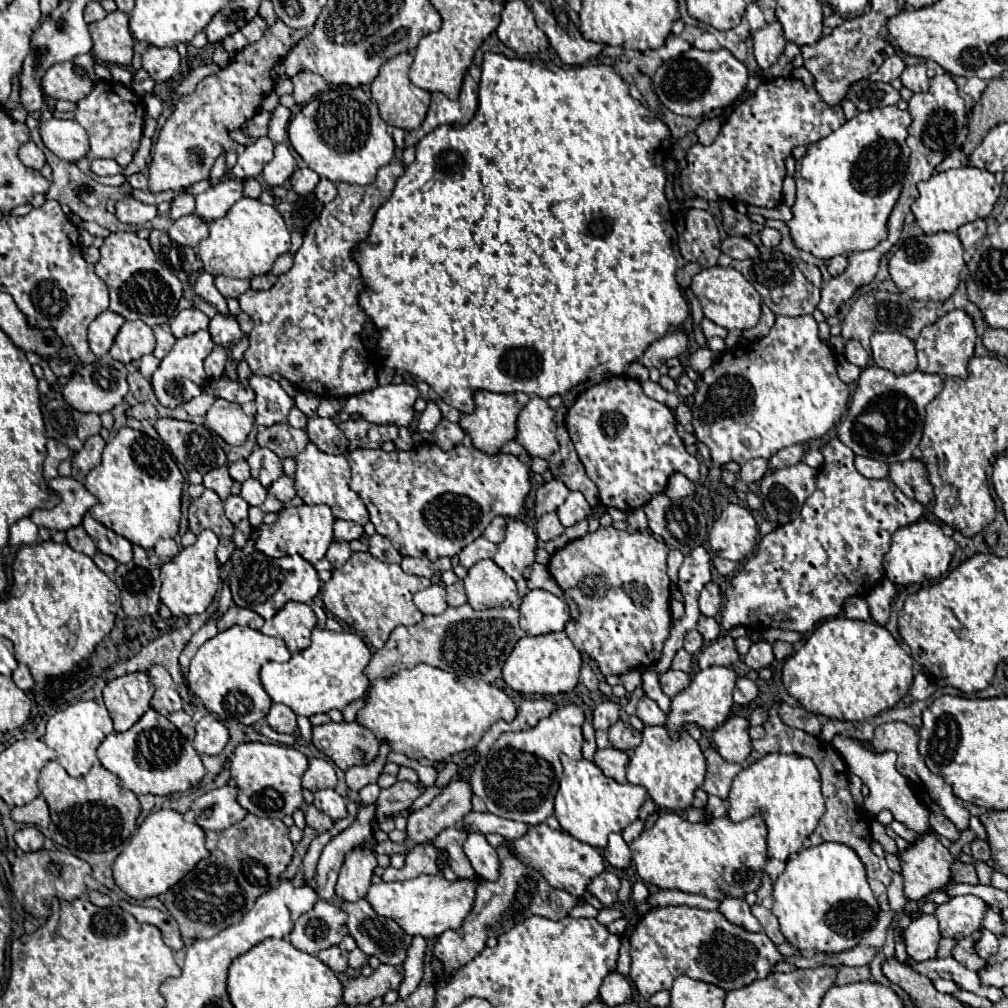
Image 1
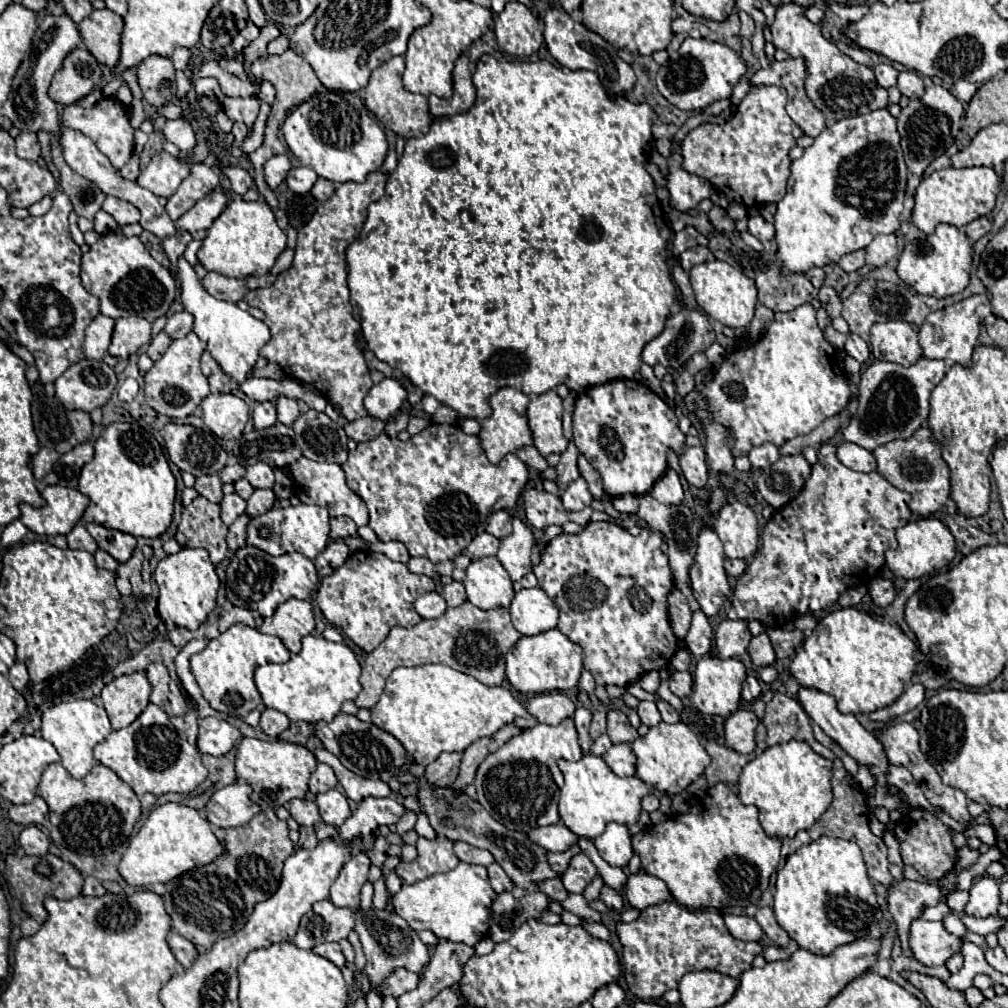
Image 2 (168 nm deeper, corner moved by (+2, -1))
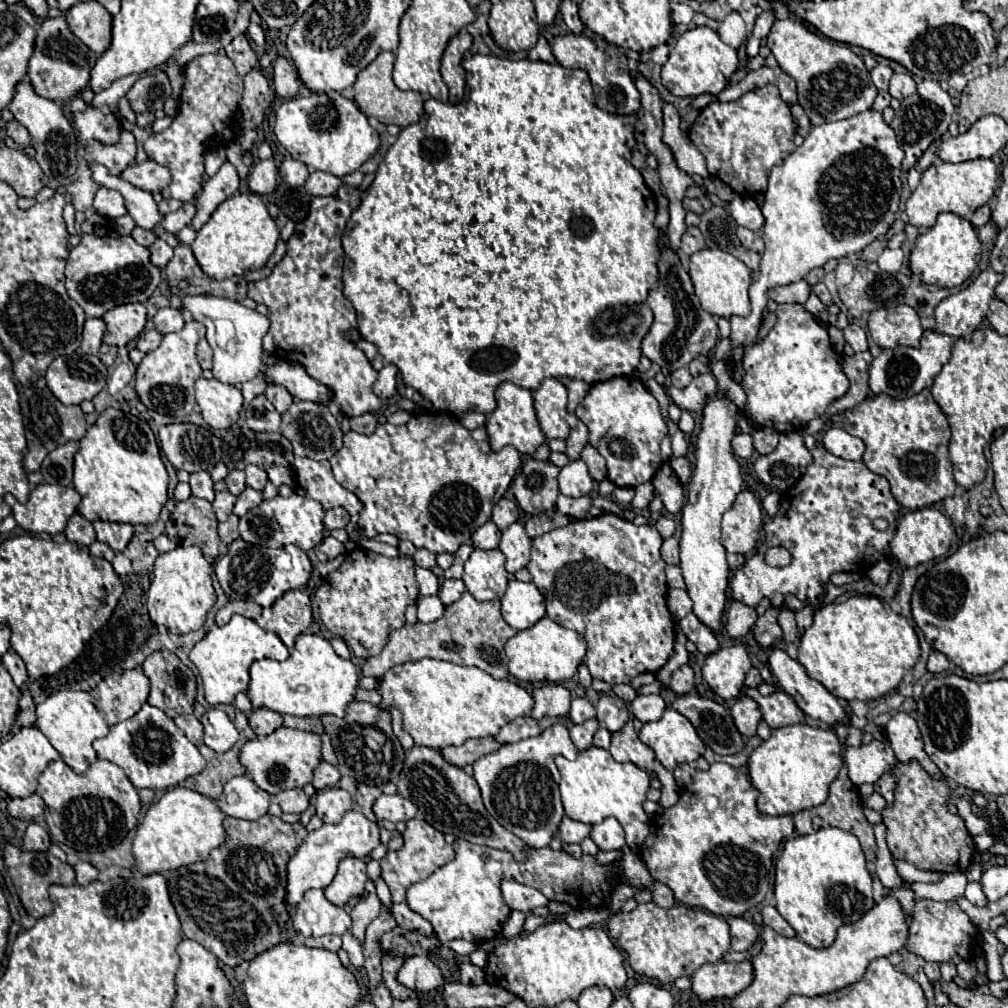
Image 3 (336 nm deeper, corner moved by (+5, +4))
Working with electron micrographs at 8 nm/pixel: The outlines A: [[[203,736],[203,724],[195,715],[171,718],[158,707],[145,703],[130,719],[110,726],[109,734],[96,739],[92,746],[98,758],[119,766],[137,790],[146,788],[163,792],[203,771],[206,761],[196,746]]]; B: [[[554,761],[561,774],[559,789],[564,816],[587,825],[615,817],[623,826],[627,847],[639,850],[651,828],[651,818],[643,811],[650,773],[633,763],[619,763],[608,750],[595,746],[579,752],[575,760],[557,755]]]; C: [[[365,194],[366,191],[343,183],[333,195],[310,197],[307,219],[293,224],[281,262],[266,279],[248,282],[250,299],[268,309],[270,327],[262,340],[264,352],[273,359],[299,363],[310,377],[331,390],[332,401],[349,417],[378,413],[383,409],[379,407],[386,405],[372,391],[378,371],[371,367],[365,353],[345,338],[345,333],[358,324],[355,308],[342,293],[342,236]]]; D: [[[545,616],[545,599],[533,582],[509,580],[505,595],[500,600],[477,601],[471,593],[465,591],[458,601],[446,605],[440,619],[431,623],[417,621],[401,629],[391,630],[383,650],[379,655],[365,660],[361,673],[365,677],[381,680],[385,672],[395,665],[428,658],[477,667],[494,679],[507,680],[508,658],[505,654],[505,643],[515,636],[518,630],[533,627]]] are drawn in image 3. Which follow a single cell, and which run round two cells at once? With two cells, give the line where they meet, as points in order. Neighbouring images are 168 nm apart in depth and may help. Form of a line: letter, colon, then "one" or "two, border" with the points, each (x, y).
A: two, border (174, 718), (174, 724), (195, 744)
B: one
C: one
D: two, border (500, 599), (499, 609), (502, 618), (517, 630)

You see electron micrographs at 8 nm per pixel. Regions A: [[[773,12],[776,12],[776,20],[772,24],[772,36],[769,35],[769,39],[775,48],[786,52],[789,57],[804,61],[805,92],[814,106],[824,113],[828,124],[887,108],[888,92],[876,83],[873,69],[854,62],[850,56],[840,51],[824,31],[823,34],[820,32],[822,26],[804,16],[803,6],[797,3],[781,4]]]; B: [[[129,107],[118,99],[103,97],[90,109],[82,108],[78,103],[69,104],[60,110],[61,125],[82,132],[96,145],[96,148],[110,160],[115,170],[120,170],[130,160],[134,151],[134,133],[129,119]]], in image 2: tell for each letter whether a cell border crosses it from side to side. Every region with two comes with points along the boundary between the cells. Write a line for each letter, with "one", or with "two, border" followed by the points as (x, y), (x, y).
A: one
B: one

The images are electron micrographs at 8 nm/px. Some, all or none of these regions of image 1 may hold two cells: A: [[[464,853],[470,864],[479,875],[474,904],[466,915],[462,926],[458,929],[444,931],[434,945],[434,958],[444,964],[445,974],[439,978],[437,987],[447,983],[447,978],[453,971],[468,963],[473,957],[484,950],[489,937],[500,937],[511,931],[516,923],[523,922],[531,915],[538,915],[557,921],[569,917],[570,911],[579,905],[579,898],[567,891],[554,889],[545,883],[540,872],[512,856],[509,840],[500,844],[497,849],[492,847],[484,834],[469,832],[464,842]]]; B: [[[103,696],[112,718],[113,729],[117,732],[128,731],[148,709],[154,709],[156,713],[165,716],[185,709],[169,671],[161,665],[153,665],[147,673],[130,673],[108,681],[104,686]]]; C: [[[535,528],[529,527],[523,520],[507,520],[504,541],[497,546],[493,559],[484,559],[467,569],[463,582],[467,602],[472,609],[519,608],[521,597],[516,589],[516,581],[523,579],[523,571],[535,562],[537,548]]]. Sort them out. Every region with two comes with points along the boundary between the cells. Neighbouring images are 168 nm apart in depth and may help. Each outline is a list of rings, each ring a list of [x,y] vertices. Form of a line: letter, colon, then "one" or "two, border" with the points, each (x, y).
A: two, border (497, 849), (496, 855), (500, 864), (498, 877), (493, 881), (480, 879)
B: two, border (147, 673), (149, 682), (154, 690), (149, 701), (151, 708)
C: two, border (493, 559), (504, 571), (515, 582)

